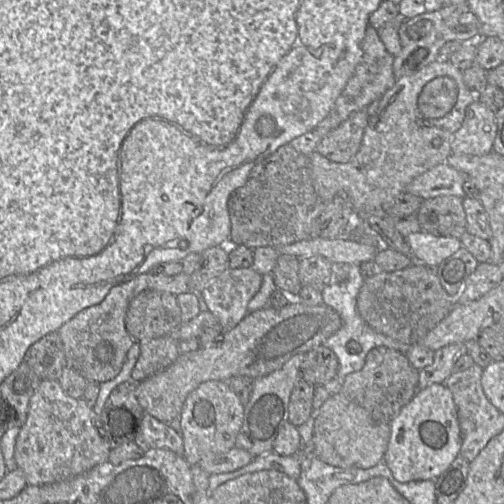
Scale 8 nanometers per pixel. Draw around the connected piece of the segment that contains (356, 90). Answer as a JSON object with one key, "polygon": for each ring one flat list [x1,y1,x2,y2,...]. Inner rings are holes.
{"polygon":[[370,24,367,26,361,42,362,57,348,80,345,88,337,98,330,113,313,130,321,138,342,124,352,113,366,109,373,101,381,97,394,85,396,76,393,71,392,56,380,39,377,30]]}

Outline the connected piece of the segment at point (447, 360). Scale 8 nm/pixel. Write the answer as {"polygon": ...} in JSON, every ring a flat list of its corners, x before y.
{"polygon":[[449,344,434,353,433,362,419,370,418,388,423,389,430,384,445,383,454,372,455,359,463,351,463,344]]}

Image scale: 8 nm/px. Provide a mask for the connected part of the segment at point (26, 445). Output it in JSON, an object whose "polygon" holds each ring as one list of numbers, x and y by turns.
{"polygon":[[42,380,35,390,34,394,30,398,29,411,25,423,21,426,20,432,16,439,14,458,17,465,17,469,22,470,25,475,27,485,38,486,45,484,52,484,59,481,64,481,83,474,95,466,108,461,111,448,105,438,101,435,98,428,98,415,90,408,83,398,72,398,68,396,60,384,56,380]]}

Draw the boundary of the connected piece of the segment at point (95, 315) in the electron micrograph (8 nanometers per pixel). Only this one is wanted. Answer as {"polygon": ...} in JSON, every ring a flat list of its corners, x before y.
{"polygon":[[145,273,111,288,102,302,80,311,57,330,64,346,66,366,79,372,88,381,104,383,114,379,120,373,129,349,136,342,125,326,127,308,136,295,146,290,168,292,175,296,180,295,190,291,189,276,185,273,180,273,174,276]]}

